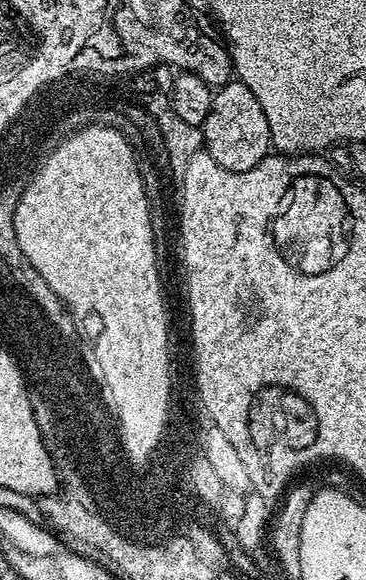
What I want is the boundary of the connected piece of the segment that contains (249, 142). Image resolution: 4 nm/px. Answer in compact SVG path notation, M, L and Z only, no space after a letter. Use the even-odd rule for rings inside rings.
M231 81L217 88L213 92L214 100L208 109L208 117L202 123L204 150L216 161L216 165L224 165L224 169L233 171L243 171L252 169L264 161L264 157L271 154L272 144L270 142L270 130L268 129L268 117L264 117L264 109L260 109L260 101L256 101L256 96L252 94L252 89L248 85Z

